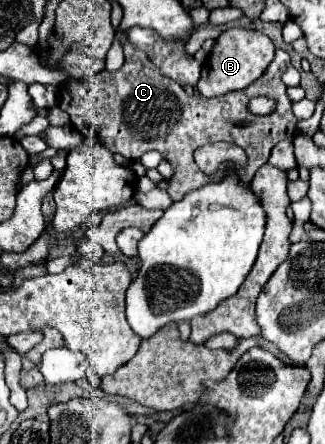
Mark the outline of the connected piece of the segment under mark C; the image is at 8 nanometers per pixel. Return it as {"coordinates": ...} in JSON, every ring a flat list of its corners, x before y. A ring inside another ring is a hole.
{"coordinates":[[120,37,124,45,124,65,122,69,108,73,102,71,88,79,68,79,62,91,70,91,68,103,64,103,66,113,70,115,72,125,86,135,92,135,110,151,128,157,130,161,138,159,148,149,158,149,166,161,176,167,174,177,170,179,170,197,180,201,186,193,196,191,212,181,194,163,192,153,208,143,228,141,242,147,248,155,248,165,238,171,240,183,250,185,258,167,268,161,270,149,282,139,294,139,298,119,292,113,292,101,286,95,286,85,280,81,282,71,290,65,290,55,282,49,276,49,276,55,264,75,254,81,246,91,232,91,222,97,202,97,202,95,186,95,186,91,164,77,144,53,136,51,126,37],[254,97,270,97,276,101,276,107,270,115,254,115,248,109,250,99]]}

